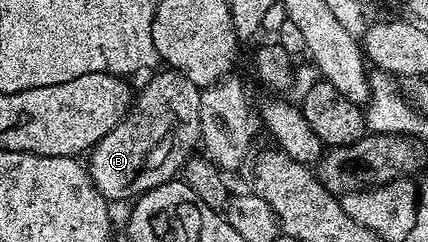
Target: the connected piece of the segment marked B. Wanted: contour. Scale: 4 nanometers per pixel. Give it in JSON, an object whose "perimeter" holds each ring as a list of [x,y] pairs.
{"perimeter":[[[163,69],[140,91],[138,88],[125,118],[91,148],[87,173],[104,199],[134,200],[182,172],[185,161],[200,146],[200,133],[201,88],[181,72]]]}

